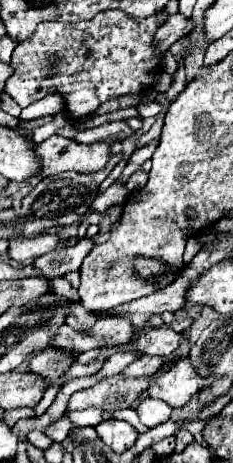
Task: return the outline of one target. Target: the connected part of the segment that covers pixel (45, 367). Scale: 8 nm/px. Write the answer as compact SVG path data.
M45 349L39 351L31 357L29 367L33 373L45 375L47 377L47 385L51 385L53 381L57 381L75 361L67 361L67 357L63 357L63 353L59 353L59 349Z

